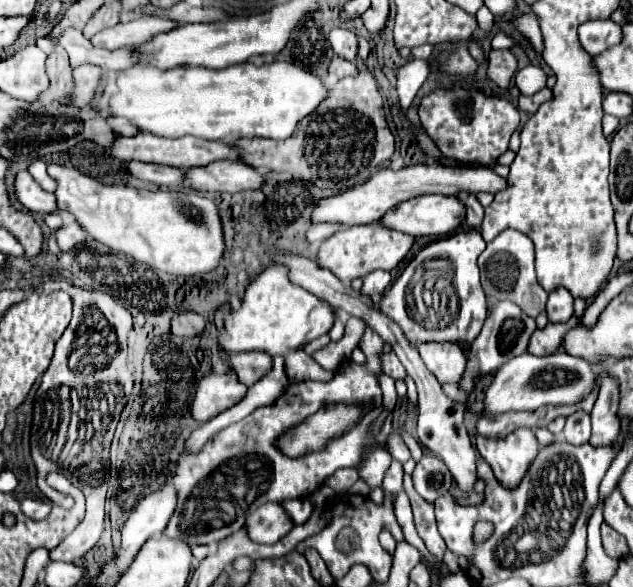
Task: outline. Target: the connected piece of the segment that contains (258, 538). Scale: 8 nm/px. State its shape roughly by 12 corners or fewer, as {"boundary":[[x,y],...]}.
{"boundary":[[263,504],[247,518],[249,538],[275,544],[291,532],[283,504]]}

